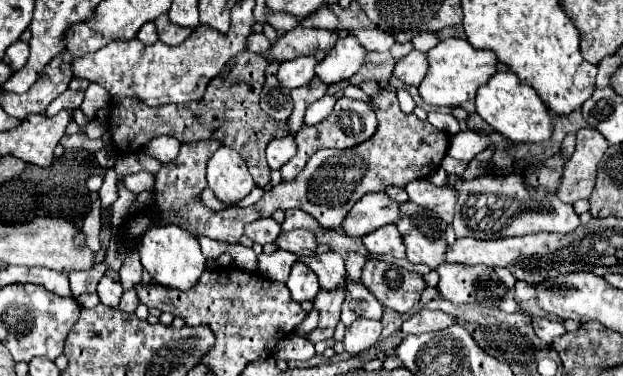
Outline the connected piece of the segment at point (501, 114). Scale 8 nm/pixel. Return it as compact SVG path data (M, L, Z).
M496 72L476 94L476 112L500 134L514 142L544 142L552 136L548 106L530 86L522 84L514 72Z

